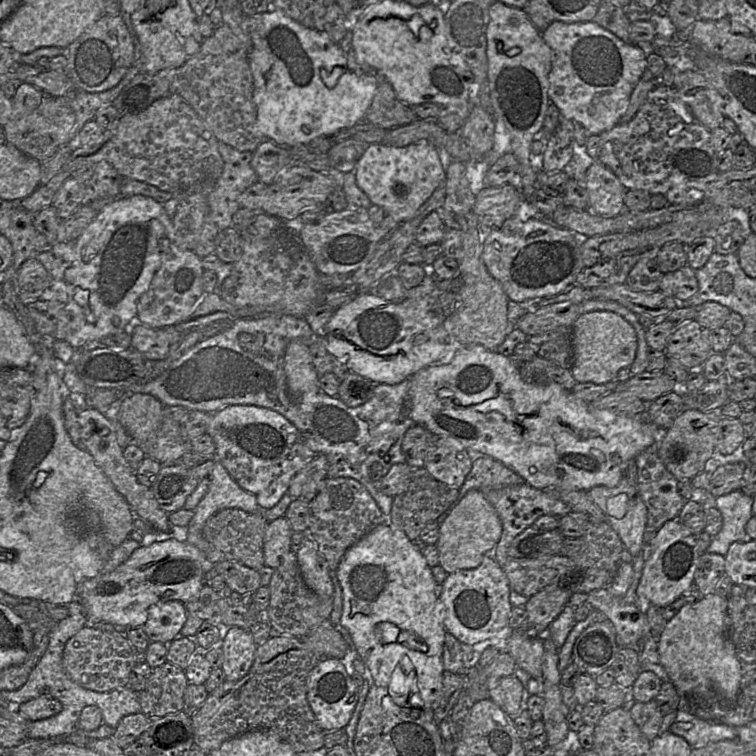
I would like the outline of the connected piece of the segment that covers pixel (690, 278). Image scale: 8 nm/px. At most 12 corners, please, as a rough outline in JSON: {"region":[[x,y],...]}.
{"region":[[686,264],[663,274],[660,291],[676,301],[691,298],[696,270]]}

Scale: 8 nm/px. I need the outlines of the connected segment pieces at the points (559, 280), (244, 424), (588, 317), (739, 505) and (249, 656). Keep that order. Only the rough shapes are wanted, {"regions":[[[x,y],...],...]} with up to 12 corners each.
{"regions":[[[511,217],[482,258],[509,300],[577,285],[591,236]],[[212,413],[216,460],[262,510],[317,456],[282,414]],[[605,310],[572,326],[576,383],[606,384],[633,363],[634,327]],[[707,490],[692,498],[716,508],[722,528],[707,552],[725,556],[734,542],[747,542],[753,497],[741,490],[715,498]],[[230,627],[220,642],[228,681],[242,679],[257,650],[248,629]]]}

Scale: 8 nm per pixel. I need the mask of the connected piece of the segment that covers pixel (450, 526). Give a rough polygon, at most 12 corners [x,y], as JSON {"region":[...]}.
{"region":[[469,490],[439,524],[438,565],[476,568],[502,523],[485,494]]}

